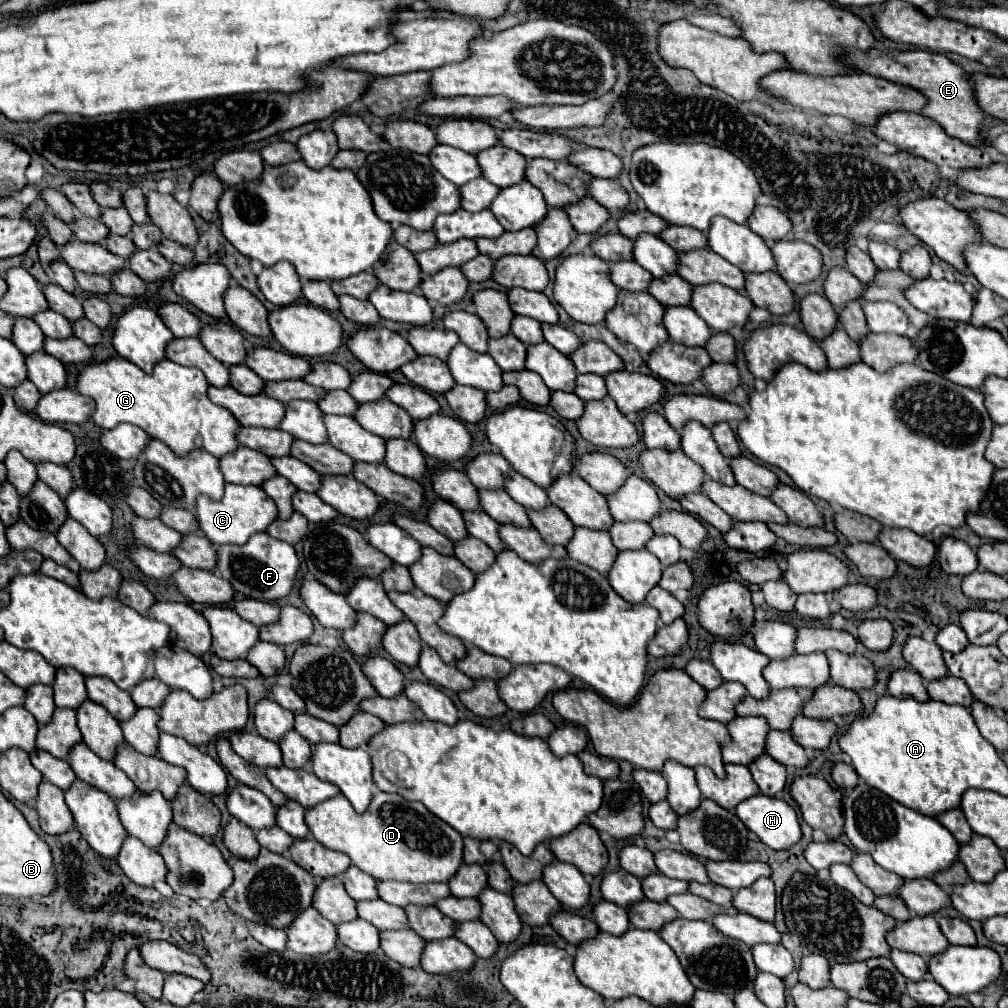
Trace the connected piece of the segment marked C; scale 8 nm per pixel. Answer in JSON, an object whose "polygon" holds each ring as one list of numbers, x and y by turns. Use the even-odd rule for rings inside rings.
{"polygon":[[226,484,222,500,212,500,204,494,196,498,196,518,200,524,200,530,210,542,216,544,244,544,254,532,264,532,266,526,276,520,276,506,268,496,264,496,264,490,260,486,238,486,238,484]]}

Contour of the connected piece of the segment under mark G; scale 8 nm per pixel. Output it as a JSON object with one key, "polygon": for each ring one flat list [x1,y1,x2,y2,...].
{"polygon":[[122,356,108,358,104,362,86,364,76,378,76,392,96,402,92,420,100,428,114,428,128,422,140,426,152,438,168,444,178,456,186,456,190,450,206,450,220,458,232,452,236,442,236,418,226,408,208,400,208,382,198,368,182,366,170,360,160,360,150,374]]}

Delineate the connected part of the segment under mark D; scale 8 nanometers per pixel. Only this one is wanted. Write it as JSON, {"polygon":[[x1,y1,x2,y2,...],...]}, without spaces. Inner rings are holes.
{"polygon":[[376,790,364,814,356,814,342,794,306,810,304,822,320,844,350,856,362,872,376,880,400,880,414,884,448,882,462,864,462,834,428,812,424,804,404,800,400,794]]}

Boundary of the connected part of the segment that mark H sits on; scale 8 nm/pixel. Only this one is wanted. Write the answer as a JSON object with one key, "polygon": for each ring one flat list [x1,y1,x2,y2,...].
{"polygon":[[754,794,736,806,736,816,772,850,786,850,802,836,796,812,780,798]]}

